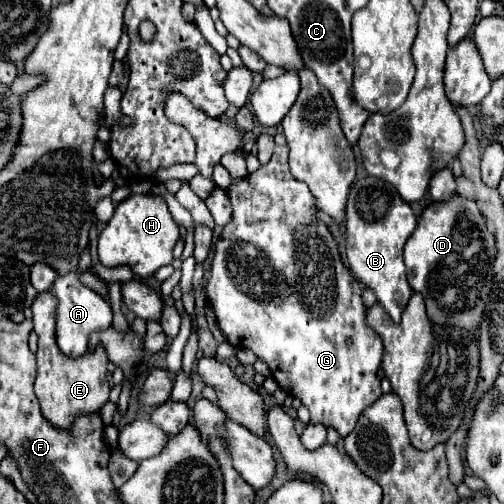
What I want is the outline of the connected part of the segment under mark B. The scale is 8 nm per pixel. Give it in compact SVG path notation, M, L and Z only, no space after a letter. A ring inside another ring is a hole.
M366 176L350 188L346 208L346 258L362 288L368 288L376 294L378 304L394 324L400 324L400 316L412 296L412 288L406 280L402 248L414 228L416 216L410 204L406 204L396 188L392 188L392 184Z

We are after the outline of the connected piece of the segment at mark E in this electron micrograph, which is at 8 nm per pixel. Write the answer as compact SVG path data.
M52 290L38 294L32 302L32 322L34 322L34 332L38 334L38 352L36 352L36 382L34 382L34 392L36 398L40 400L42 414L48 418L58 428L70 428L72 418L76 418L82 412L96 412L108 402L108 380L106 380L106 370L108 370L108 356L102 346L94 348L92 352L88 350L86 354L78 358L64 356L64 352L56 344L56 308L58 300Z

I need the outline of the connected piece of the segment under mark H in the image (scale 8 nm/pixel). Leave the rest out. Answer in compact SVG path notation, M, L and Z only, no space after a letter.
M132 194L116 204L114 216L104 226L98 238L98 254L104 266L130 264L136 276L154 276L160 266L174 262L174 246L180 238L180 228L172 220L168 204L162 196L154 194Z

